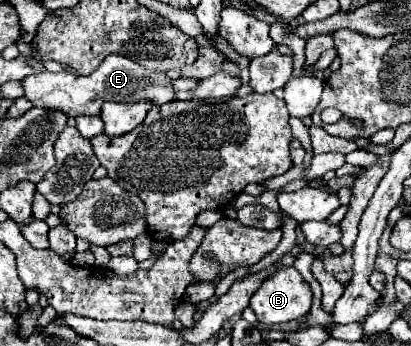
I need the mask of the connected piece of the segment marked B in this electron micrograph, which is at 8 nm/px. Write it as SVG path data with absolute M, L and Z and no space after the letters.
M280 265L272 275L268 275L260 283L260 287L254 291L252 301L250 301L252 311L256 313L256 317L262 325L278 325L278 323L298 319L304 313L308 313L310 303L312 303L310 285L304 281L304 277L298 273L296 267L286 267L286 265Z

